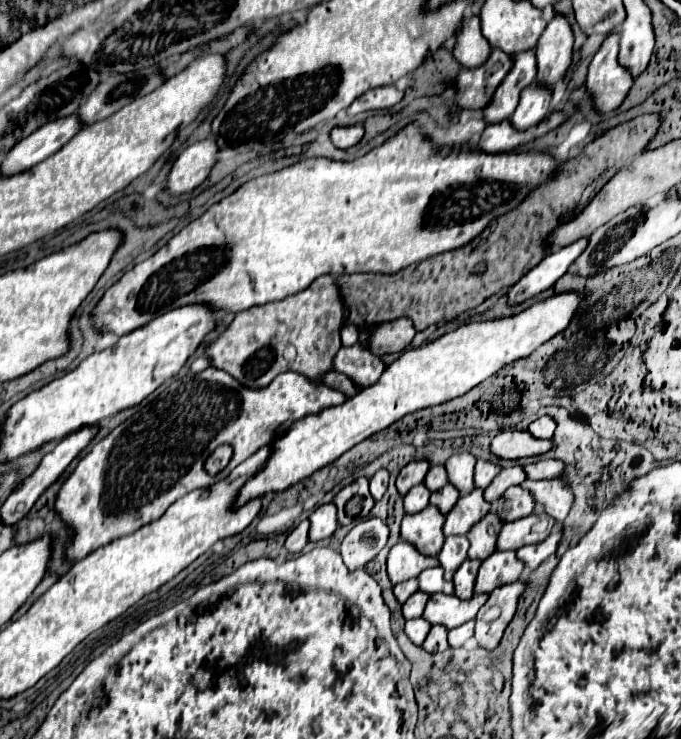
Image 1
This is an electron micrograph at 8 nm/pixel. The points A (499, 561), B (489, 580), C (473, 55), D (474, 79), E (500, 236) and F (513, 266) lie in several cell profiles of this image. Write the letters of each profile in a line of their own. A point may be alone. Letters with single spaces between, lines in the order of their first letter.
A B
C
D
E F

